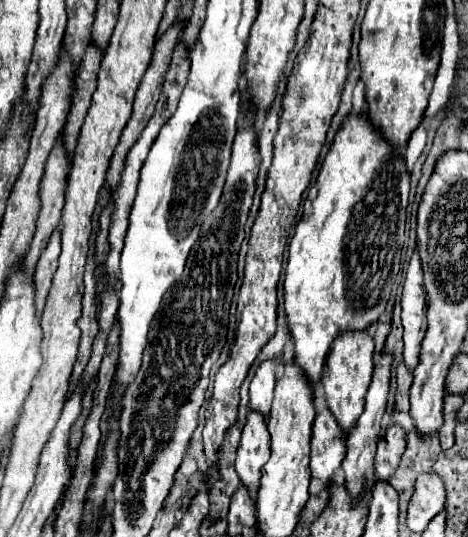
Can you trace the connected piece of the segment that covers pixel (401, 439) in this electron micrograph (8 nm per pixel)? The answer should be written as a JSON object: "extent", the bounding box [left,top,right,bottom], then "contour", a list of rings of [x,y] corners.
{"extent":[376,424,406,482],"contour":[[[392,424],[388,432],[380,438],[376,450],[376,472],[380,480],[386,482],[396,472],[404,450],[406,450],[406,432],[400,424]]]}

